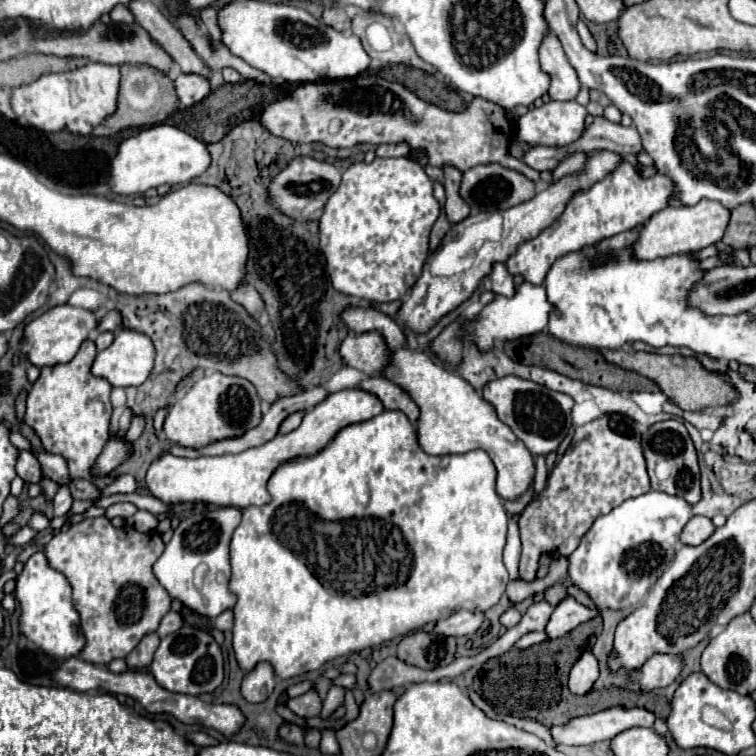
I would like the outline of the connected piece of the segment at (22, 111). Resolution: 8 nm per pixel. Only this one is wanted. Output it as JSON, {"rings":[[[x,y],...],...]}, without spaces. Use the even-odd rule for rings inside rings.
{"rings":[[[90,62],[72,72],[44,74],[28,86],[18,86],[12,90],[12,108],[20,116],[22,126],[38,128],[42,132],[70,130],[74,134],[88,136],[96,124],[104,122],[112,112],[116,112],[120,84],[120,66]]]}

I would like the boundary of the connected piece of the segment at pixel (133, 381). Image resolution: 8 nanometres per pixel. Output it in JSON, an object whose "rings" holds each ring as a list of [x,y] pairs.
{"rings":[[[118,330],[114,342],[110,348],[102,350],[96,354],[96,360],[92,364],[92,374],[98,378],[106,378],[112,386],[140,386],[148,376],[154,366],[154,344],[146,334],[134,332],[134,330]]]}

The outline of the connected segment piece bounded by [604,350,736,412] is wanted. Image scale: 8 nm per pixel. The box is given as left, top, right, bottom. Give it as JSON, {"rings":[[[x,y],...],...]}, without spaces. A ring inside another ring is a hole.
{"rings":[[[604,350],[604,358],[612,364],[618,364],[626,370],[634,370],[650,380],[654,380],[662,392],[682,410],[704,410],[704,408],[718,408],[728,406],[732,400],[736,400],[736,388],[732,388],[732,382],[728,380],[728,374],[722,372],[708,372],[698,358],[694,356],[664,356],[664,354],[650,354],[650,352],[634,352],[626,354],[620,350]]]}

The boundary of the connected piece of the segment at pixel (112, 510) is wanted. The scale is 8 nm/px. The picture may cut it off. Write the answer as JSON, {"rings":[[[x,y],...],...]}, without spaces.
{"rings":[[[114,504],[106,510],[106,518],[114,518],[114,516],[120,516],[120,518],[130,518],[138,512],[138,508],[134,504]]]}

